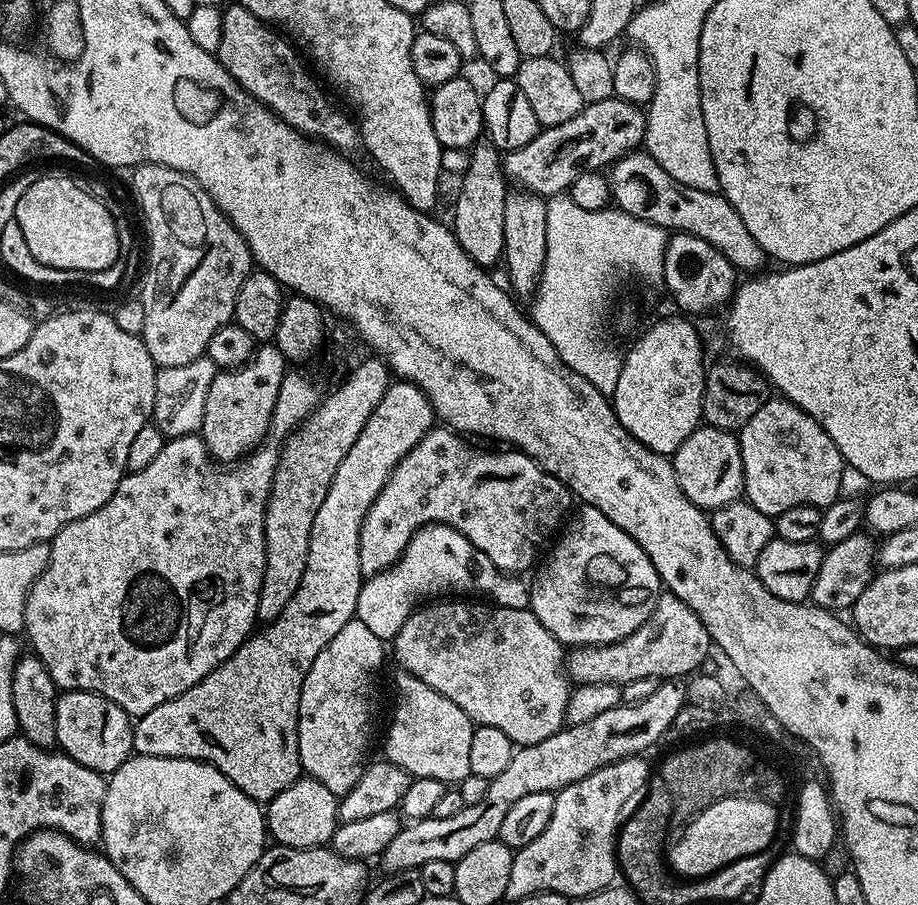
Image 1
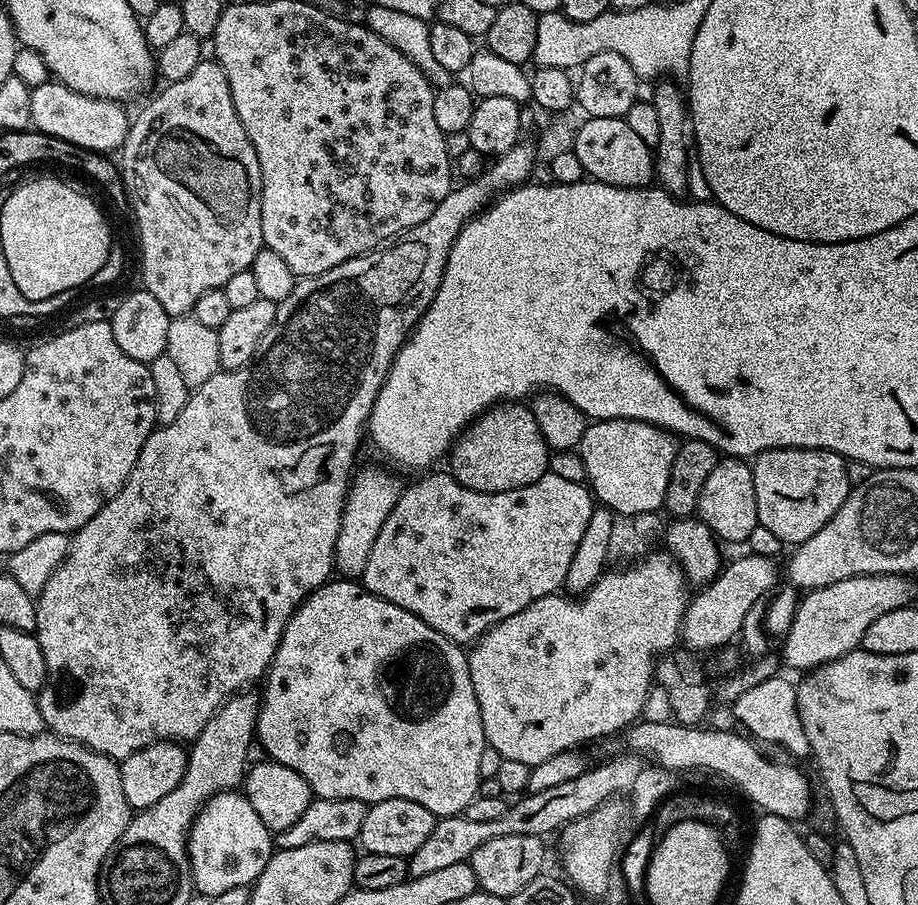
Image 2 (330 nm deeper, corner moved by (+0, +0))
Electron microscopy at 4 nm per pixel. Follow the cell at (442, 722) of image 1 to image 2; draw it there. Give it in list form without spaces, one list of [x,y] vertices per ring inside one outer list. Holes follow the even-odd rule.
[[[336,578],[322,587],[316,589],[299,608],[296,609],[294,615],[288,620],[288,624],[284,627],[284,633],[280,639],[278,650],[274,654],[272,663],[266,673],[266,679],[263,681],[264,692],[262,691],[262,699],[260,702],[260,713],[256,718],[256,731],[254,733],[258,744],[264,747],[263,755],[267,759],[274,760],[282,766],[290,766],[290,770],[298,770],[298,774],[302,774],[302,778],[306,778],[306,782],[312,787],[313,793],[322,800],[361,800],[369,806],[389,800],[390,798],[406,798],[410,802],[418,802],[418,806],[426,806],[426,810],[430,810],[437,818],[447,816],[459,816],[464,811],[464,807],[473,803],[477,799],[479,790],[480,776],[478,772],[478,762],[481,761],[482,752],[486,747],[482,718],[479,714],[478,698],[474,694],[474,686],[470,682],[470,670],[468,669],[468,658],[465,649],[457,644],[454,640],[448,640],[442,634],[438,634],[438,630],[434,630],[430,626],[426,626],[426,622],[422,622],[422,618],[418,618],[414,614],[410,614],[406,610],[402,610],[402,606],[394,606],[390,602],[386,602],[382,598],[372,595],[363,583],[357,582],[352,578]]]

